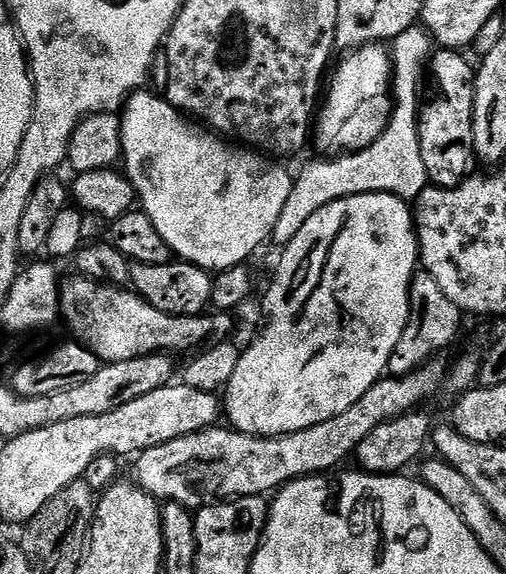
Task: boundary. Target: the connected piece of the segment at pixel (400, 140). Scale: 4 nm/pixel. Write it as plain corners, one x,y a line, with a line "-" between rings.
412,26
396,36
392,41
392,110
384,133
363,151
319,158
319,163
308,164
299,175
296,175
292,193
288,193
288,201
284,201
284,213
280,213
280,221
276,221
274,226
273,242
276,241
279,245
290,243
292,237
300,233
304,221
312,217
312,213
344,197
384,193
396,195
399,199
407,201
418,198
428,185
424,157
420,153
418,104
420,88
424,83
424,72
427,70
431,54
432,39
421,26

